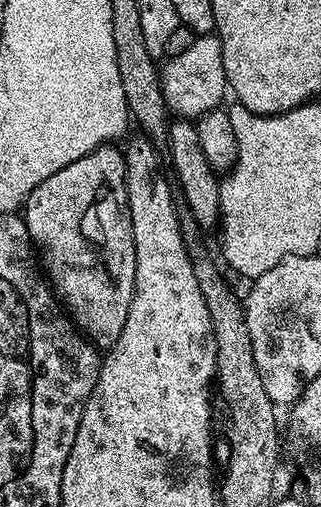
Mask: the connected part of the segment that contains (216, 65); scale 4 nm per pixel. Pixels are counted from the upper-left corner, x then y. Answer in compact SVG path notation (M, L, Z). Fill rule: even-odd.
M217 34L197 36L185 53L169 56L161 64L160 78L164 101L177 118L197 121L204 113L219 110L223 106L222 98L228 95L228 84L224 73L224 53Z

